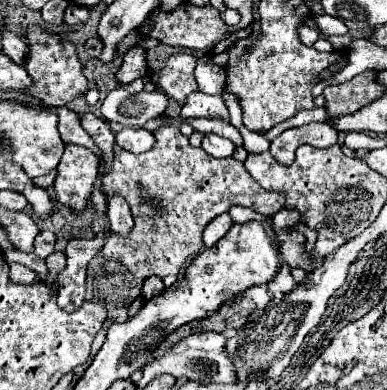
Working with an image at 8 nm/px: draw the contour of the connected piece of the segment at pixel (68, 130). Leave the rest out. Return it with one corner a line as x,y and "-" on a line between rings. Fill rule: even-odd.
16,102
16,104
22,104
22,106
28,106
28,108
42,108
42,110
50,110
54,114
58,114
58,130
62,134
62,140
66,144
80,144
80,146
86,146
90,148
96,156
100,156
100,150
96,148
96,144
92,142
92,138
82,130
80,126
80,120
78,120
78,114
74,114
72,110
68,110
66,106
40,106
40,102

